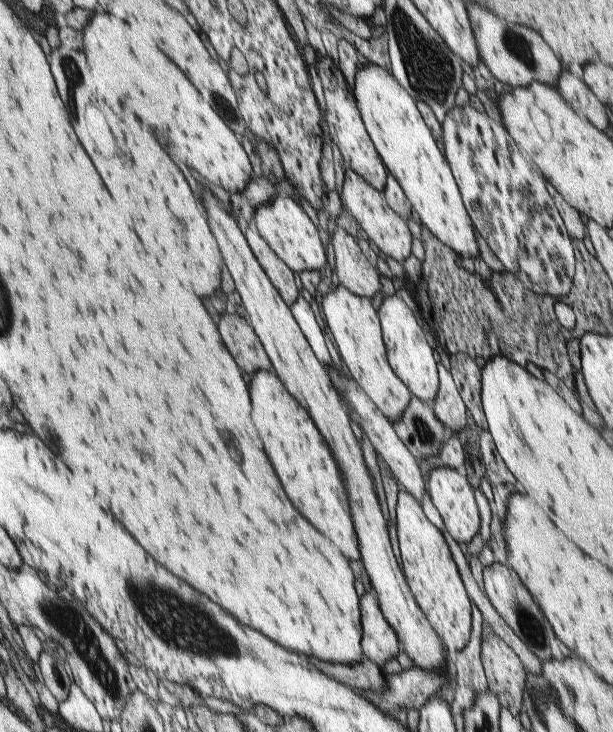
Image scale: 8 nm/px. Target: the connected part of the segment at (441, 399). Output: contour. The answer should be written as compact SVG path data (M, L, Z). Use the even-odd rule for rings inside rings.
M442 365L441 368L441 391L433 402L436 418L442 424L449 427L454 435L457 435L464 426L467 426L466 405L456 388L452 375Z

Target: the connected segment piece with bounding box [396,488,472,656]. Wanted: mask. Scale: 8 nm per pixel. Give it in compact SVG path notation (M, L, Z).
M404 488L398 491L396 522L406 582L428 622L438 633L449 653L454 656L455 652L462 652L470 642L472 604L464 590L456 562L452 560L452 553L448 550L448 543L442 532L428 520L420 502Z

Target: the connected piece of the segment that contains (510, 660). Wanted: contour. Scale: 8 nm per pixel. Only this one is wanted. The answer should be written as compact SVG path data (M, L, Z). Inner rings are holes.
M483 623L481 662L489 689L494 692L501 708L507 708L512 716L520 716L522 692L526 672L514 647L502 640L488 623Z

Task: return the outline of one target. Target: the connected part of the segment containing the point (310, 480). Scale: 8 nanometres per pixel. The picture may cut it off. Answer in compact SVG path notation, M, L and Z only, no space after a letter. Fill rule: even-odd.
M258 370L250 384L254 384L254 420L258 420L262 436L266 436L266 448L270 448L274 464L278 464L278 476L282 476L282 486L290 492L290 500L294 500L294 504L298 504L298 508L302 508L302 512L322 528L322 534L326 534L334 544L342 544L342 552L346 552L346 556L360 560L344 479L322 434L274 370Z

